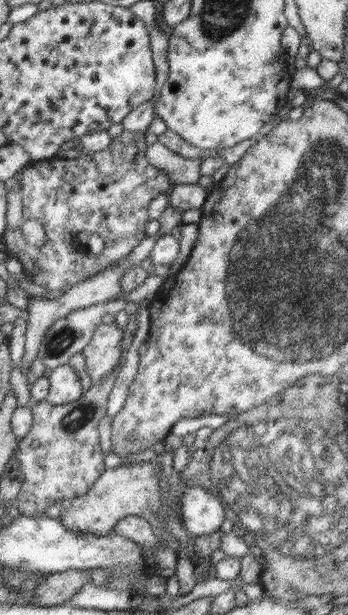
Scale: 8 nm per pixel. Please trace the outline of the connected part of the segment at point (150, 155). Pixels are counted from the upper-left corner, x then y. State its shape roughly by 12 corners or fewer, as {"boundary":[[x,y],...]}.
{"boundary":[[154,140],[147,160],[174,184],[198,184],[202,159],[188,159]]}

